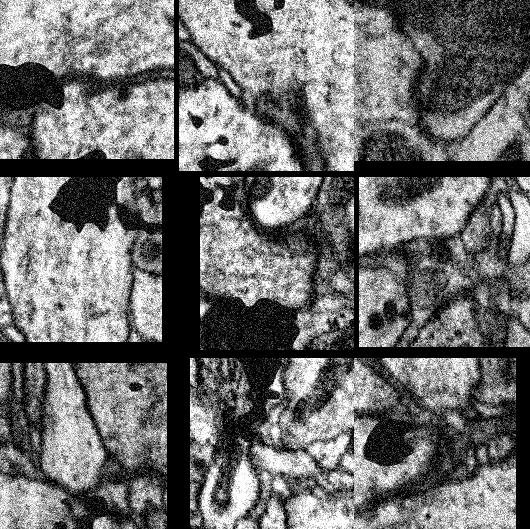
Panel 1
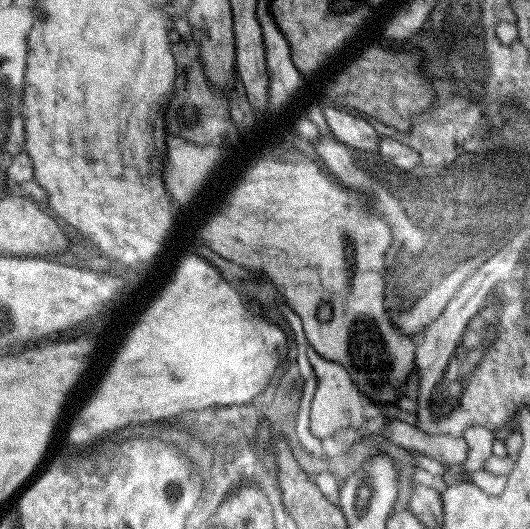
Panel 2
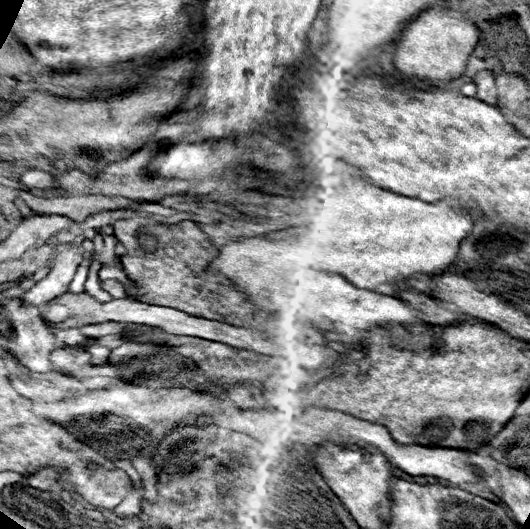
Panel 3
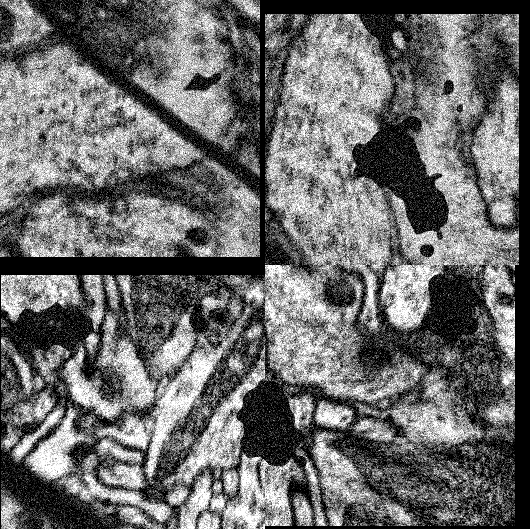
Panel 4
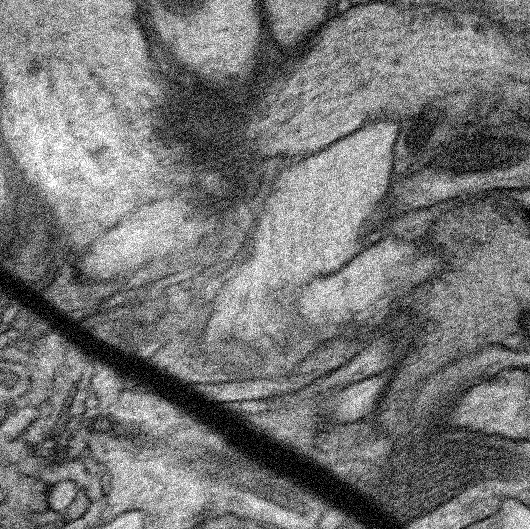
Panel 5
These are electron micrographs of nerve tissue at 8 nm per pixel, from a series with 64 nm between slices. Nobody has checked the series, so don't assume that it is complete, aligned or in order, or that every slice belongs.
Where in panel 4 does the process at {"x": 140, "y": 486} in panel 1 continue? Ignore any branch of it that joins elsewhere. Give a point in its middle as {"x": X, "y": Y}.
{"x": 301, "y": 406}

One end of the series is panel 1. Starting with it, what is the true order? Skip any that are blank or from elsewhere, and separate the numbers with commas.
1, 2, 4, 5, 3

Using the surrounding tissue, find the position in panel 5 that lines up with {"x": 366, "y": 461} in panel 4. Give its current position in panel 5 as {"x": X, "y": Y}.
{"x": 300, "y": 442}

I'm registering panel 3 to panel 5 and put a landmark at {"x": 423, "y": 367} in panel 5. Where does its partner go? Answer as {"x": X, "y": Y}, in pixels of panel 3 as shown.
{"x": 334, "y": 400}

